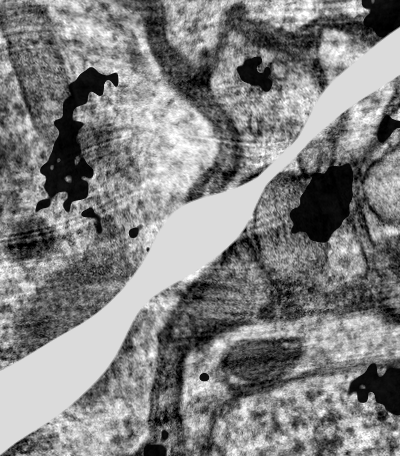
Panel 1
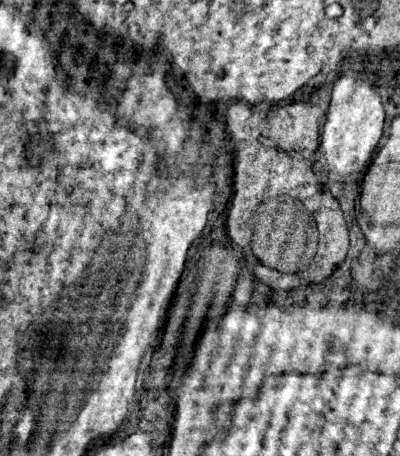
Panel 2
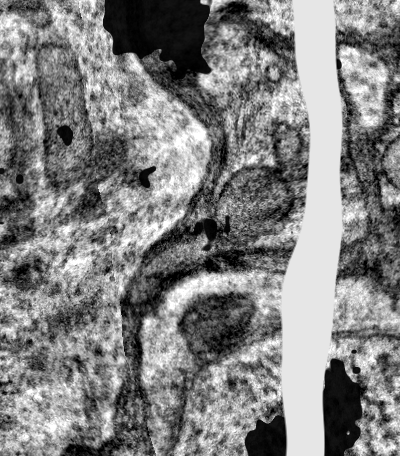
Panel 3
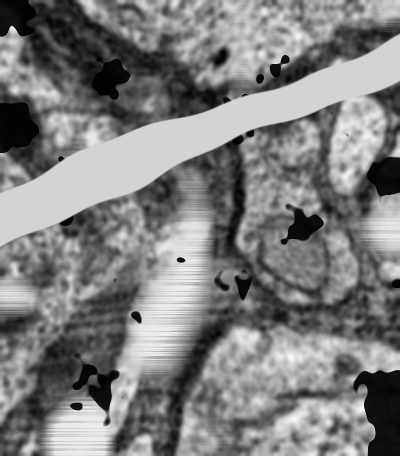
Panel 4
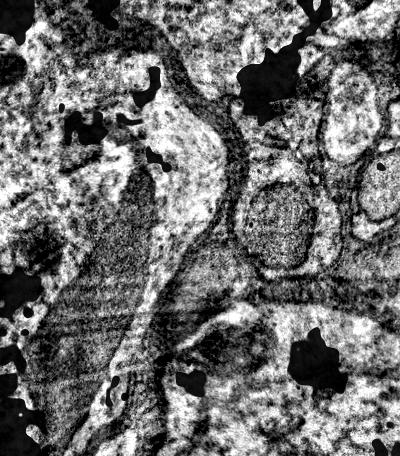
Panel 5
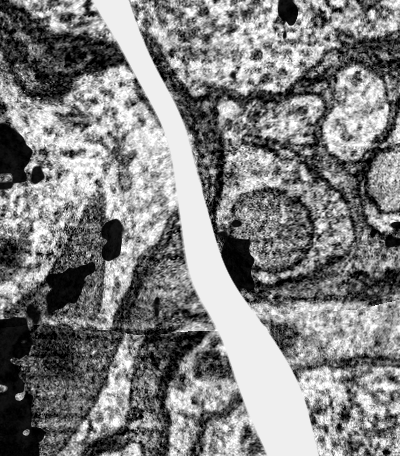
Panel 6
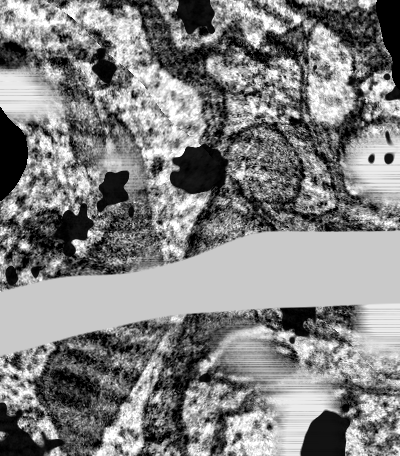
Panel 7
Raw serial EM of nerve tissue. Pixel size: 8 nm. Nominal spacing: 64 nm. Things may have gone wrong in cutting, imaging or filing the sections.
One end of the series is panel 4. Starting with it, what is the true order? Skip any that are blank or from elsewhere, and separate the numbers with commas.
4, 2, 6, 5, 7, 1, 3

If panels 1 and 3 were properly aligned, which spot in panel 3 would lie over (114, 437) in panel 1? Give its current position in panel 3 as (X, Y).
(73, 423)

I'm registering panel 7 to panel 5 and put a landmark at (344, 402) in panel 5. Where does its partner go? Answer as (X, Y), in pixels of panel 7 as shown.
(354, 420)

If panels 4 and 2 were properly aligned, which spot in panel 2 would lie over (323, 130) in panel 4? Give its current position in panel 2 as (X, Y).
(317, 118)

